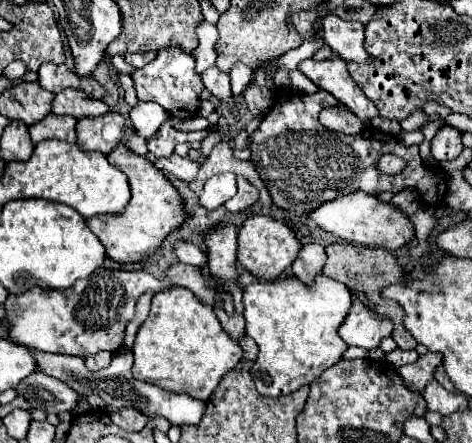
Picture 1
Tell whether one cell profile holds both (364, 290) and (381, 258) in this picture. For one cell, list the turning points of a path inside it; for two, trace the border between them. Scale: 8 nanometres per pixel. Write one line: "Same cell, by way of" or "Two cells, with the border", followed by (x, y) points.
Same cell, by way of (373, 274)

